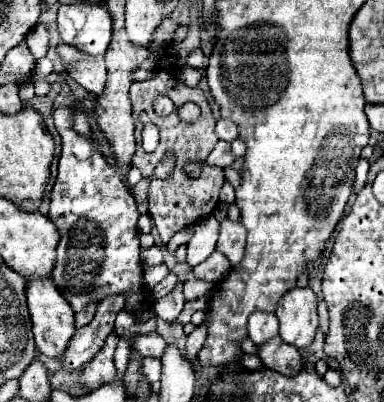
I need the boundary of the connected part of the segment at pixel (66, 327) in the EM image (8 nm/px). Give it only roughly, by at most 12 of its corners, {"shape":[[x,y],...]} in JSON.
{"shape":[[27,278],[35,346],[63,356],[73,310],[51,278]]}

